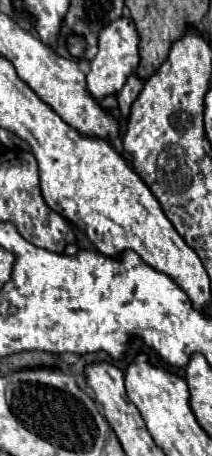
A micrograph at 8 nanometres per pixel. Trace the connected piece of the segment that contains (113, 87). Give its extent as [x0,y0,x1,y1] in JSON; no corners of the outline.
[86,17,140,99]

